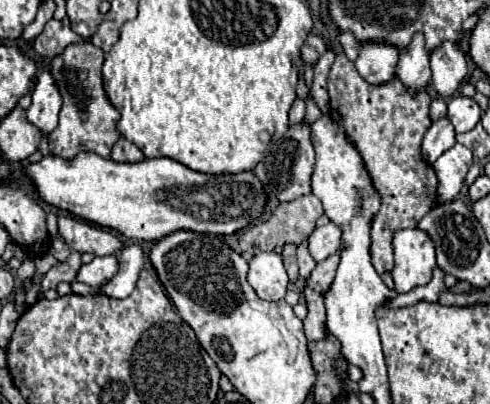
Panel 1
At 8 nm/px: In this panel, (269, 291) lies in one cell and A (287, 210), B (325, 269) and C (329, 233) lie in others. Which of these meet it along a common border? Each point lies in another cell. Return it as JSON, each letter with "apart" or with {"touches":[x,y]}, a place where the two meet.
{"A":{"touches":[263,251]},"B":"apart","C":"apart"}

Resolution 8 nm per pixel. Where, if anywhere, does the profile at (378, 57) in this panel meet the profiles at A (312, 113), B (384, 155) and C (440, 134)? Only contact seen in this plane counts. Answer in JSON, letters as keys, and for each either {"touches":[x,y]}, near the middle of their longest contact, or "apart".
{"A":"apart","B":{"touches":[368,81]},"C":"apart"}

